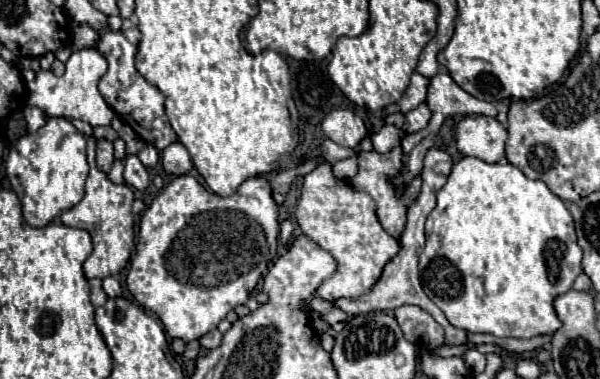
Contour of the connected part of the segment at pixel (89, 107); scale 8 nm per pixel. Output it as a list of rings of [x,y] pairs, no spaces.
[[[80,49],[70,55],[66,61],[66,73],[62,77],[54,77],[50,71],[40,71],[38,77],[28,85],[28,105],[40,107],[48,117],[70,117],[90,123],[92,127],[110,125],[114,119],[114,111],[106,105],[98,91],[98,81],[106,73],[108,63],[96,49]]]

